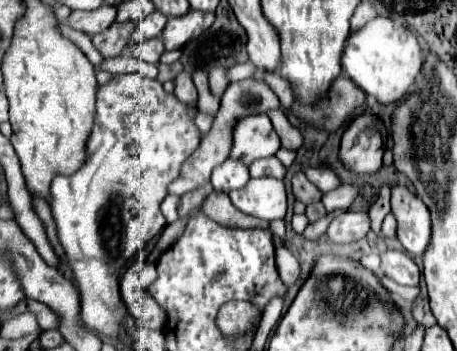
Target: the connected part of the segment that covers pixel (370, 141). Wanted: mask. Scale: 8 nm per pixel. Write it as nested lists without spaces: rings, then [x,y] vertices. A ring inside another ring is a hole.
[[[371,113],[357,115],[343,133],[339,161],[357,175],[377,173],[385,153],[385,141],[379,131],[385,131],[385,127],[377,117]]]

